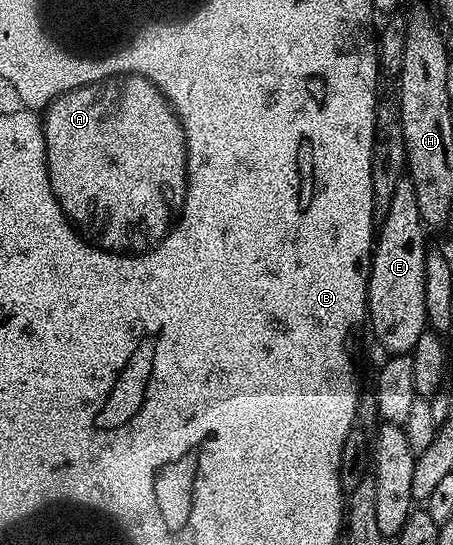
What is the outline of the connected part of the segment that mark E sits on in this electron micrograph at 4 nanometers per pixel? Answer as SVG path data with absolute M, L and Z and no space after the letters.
M402 181L398 184L398 188L394 191L394 200L390 200L390 212L386 212L386 220L379 223L378 233L374 238L374 249L372 252L372 271L368 273L368 316L367 321L372 322L372 330L376 333L376 338L382 345L388 349L389 355L407 354L411 355L414 344L418 344L418 336L422 336L426 332L428 326L428 317L426 316L426 288L424 287L424 255L426 253L426 245L424 246L424 233L426 227L424 221L420 218L418 212L418 196L414 192L414 184L410 181Z

